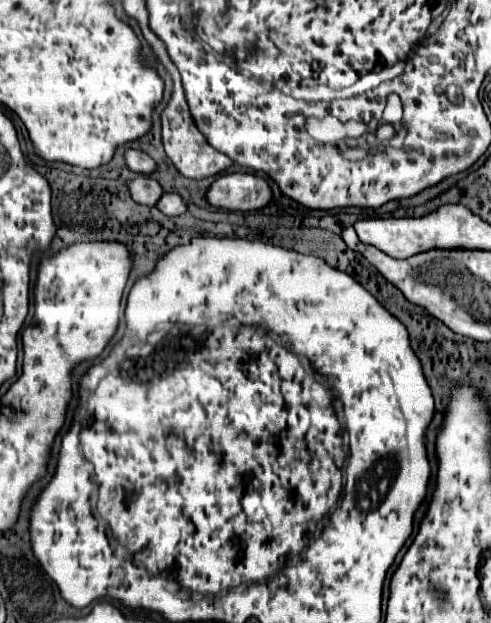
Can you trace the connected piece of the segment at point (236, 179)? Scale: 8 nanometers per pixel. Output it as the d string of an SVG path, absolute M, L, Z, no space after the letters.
M232 173L218 177L208 189L208 203L228 211L262 209L272 199L270 185L252 173Z

